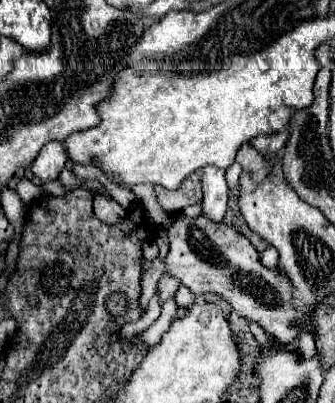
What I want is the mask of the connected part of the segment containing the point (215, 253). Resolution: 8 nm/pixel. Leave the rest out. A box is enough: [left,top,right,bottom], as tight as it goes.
[140,216,300,344]

